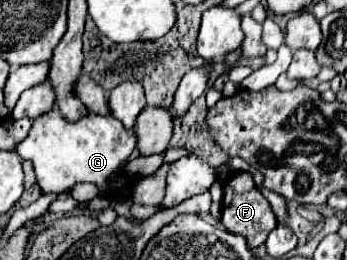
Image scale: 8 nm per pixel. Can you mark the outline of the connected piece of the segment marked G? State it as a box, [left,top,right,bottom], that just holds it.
[16,109,134,193]

